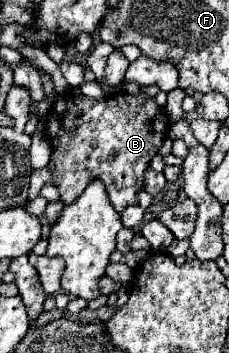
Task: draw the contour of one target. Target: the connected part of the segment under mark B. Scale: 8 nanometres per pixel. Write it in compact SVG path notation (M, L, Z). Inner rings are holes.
M70 90L58 94L46 118L46 136L52 146L50 162L42 170L32 170L28 200L40 196L44 184L52 180L62 196L62 202L70 204L84 192L90 180L102 178L112 206L118 214L122 214L126 206L138 204L138 192L144 190L146 182L144 172L158 154L168 128L170 120L166 110L144 92L138 96L116 92L112 96L104 96L102 100L74 96Z

